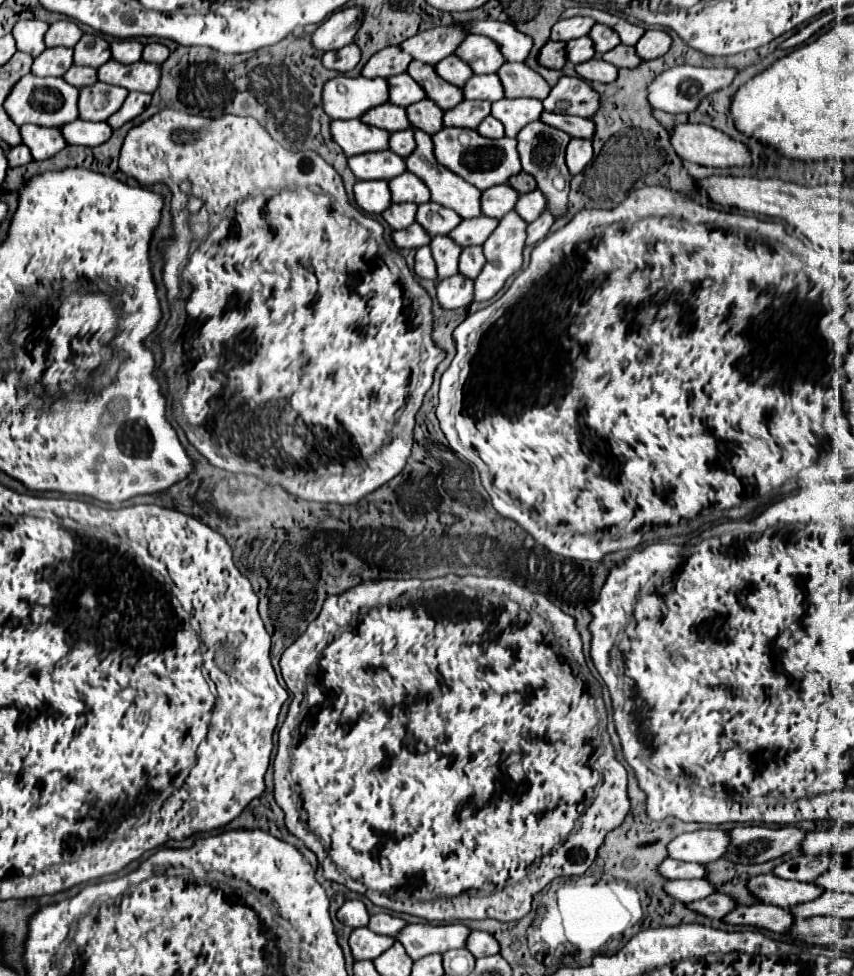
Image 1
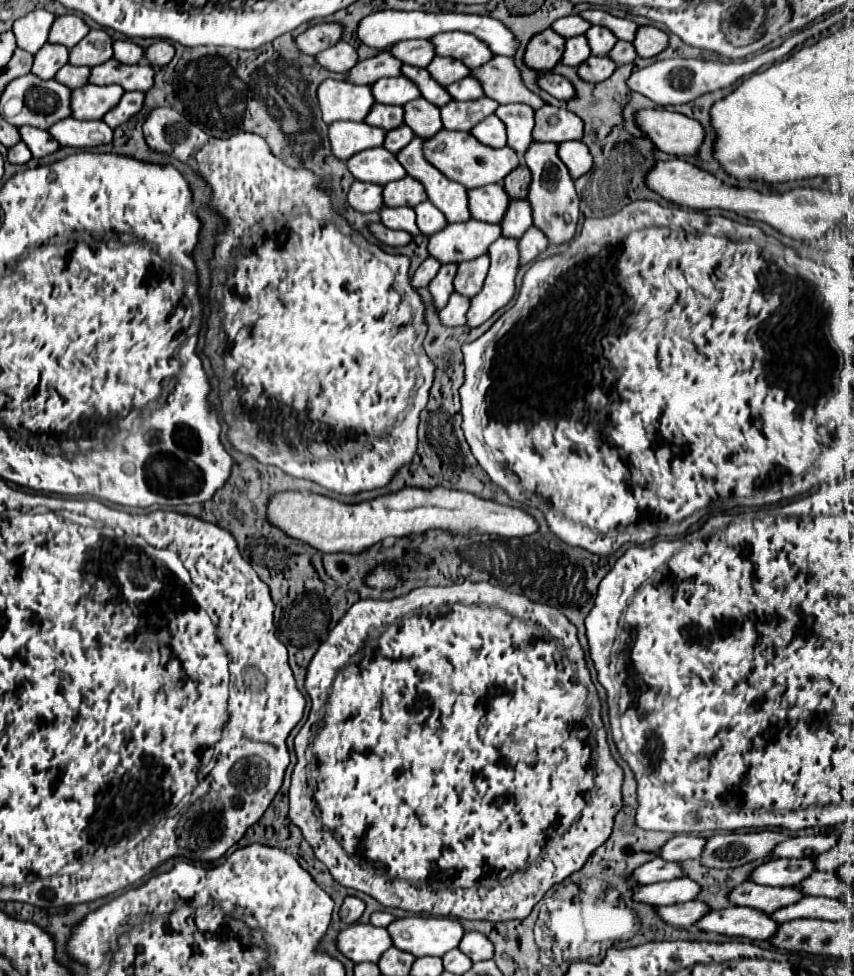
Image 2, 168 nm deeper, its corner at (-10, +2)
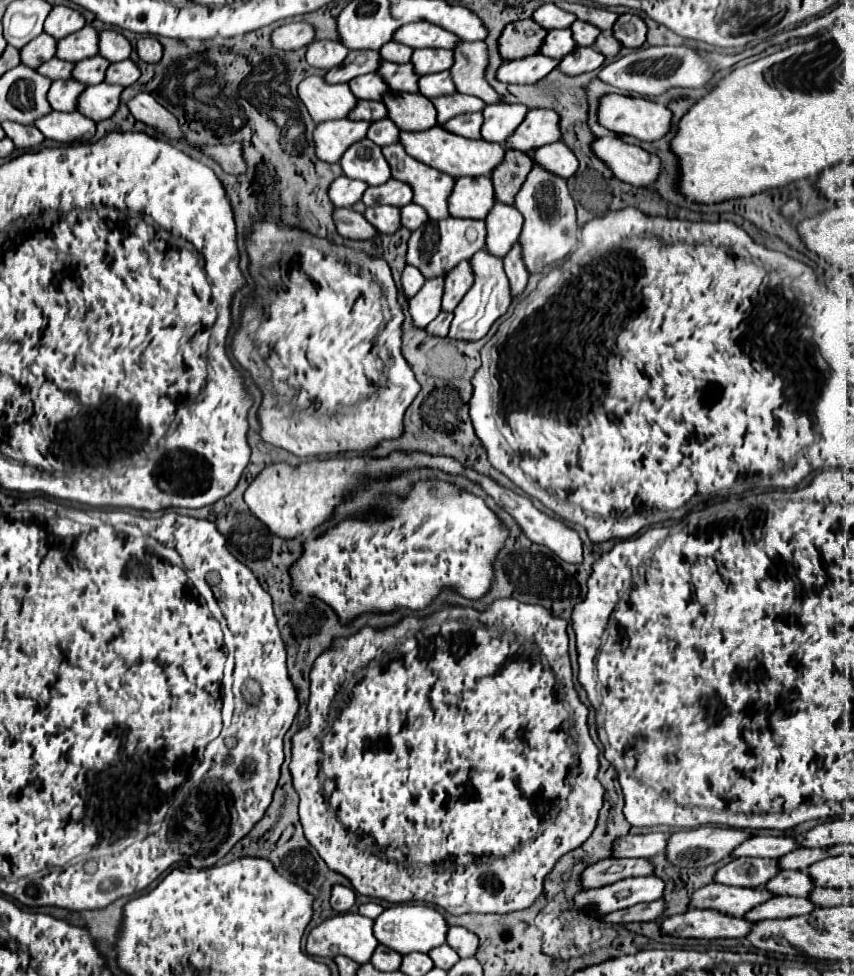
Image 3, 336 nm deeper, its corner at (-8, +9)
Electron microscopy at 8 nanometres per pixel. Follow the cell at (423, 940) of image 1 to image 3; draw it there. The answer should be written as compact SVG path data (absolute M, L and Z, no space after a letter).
M397 904L387 908L373 926L373 932L381 944L385 944L391 950L397 950L399 954L409 954L409 952L429 952L437 946L441 946L447 938L447 922L445 918L429 906L423 904Z

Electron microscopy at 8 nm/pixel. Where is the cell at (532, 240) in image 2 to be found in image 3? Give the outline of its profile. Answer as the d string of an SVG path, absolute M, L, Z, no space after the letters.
M517 242L517 246L513 246L513 250L509 250L509 256L505 256L503 260L505 260L505 274L511 284L511 294L517 296L523 292L529 278L529 272L521 262L521 244Z

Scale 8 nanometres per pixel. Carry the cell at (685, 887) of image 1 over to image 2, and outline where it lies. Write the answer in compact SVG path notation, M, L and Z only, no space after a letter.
M687 877L671 879L671 881L661 881L661 883L651 883L637 887L633 893L633 899L645 905L673 905L673 903L685 903L695 899L695 893L699 893L699 885Z

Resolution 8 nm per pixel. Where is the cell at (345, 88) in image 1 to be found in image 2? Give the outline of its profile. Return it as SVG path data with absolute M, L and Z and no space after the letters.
M325 79L317 87L317 101L327 125L335 121L363 121L375 103L367 85L351 85L335 79Z

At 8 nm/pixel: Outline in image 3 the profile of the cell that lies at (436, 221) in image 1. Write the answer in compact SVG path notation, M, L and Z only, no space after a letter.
M413 202L401 208L401 224L409 230L417 230L427 220L429 220L429 216L425 214L425 210L421 210L421 206L417 206Z

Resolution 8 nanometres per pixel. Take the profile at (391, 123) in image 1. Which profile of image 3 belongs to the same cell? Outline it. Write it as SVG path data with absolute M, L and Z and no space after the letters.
M359 100L353 112L349 114L351 120L369 120L377 122L381 118L387 118L387 110L383 102L373 102L373 100Z

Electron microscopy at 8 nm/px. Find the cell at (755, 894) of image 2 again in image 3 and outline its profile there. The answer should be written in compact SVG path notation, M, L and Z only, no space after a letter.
M717 882L703 886L693 894L693 908L715 908L729 916L745 916L755 906L767 902L773 894L765 888L741 890L741 886L717 886Z

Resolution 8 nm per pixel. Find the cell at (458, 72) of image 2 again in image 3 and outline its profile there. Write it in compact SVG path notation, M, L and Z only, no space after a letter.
M433 48L415 50L411 62L417 74L437 74L453 66L453 50L433 50Z

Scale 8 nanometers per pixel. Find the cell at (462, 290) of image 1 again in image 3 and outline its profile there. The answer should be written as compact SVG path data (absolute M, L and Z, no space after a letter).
M439 312L439 316L427 326L427 332L433 334L433 336L447 336L449 326L451 326L451 320L453 320L453 312L449 312L449 314Z

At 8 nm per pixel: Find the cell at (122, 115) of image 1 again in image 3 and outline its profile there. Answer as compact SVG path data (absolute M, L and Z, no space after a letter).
M107 82L87 86L87 90L79 98L77 110L95 122L107 120L117 112L123 90L123 86L111 86Z

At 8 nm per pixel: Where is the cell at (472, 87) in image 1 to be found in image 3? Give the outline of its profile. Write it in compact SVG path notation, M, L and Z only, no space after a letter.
M439 72L439 74L427 74L419 78L419 90L427 98L443 96L443 94L455 94L453 78L449 78L449 72Z

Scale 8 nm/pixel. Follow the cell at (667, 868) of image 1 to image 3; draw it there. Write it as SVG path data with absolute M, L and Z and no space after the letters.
M609 858L589 866L583 872L585 888L601 888L631 876L651 876L653 862L647 858Z

